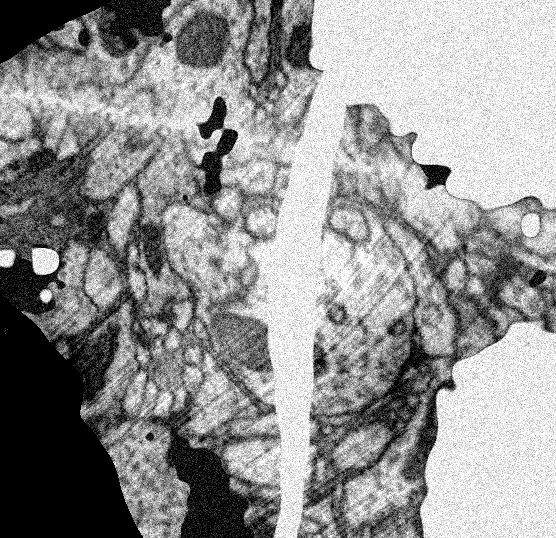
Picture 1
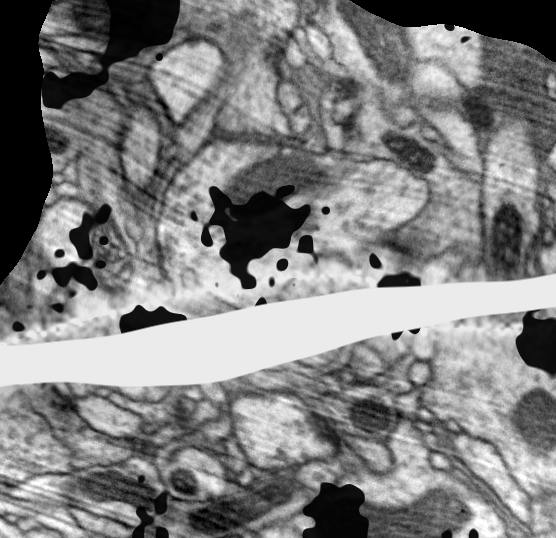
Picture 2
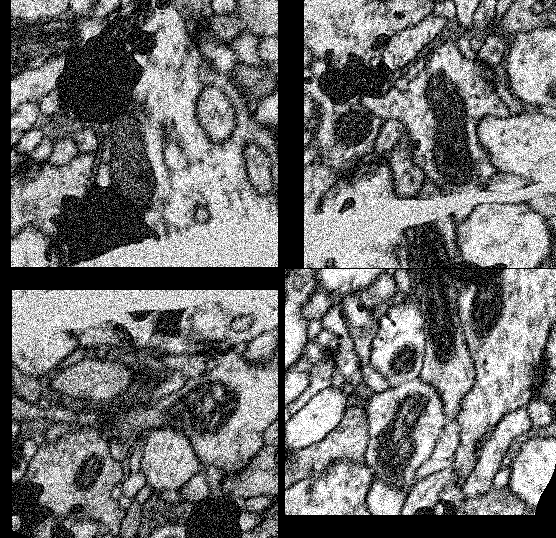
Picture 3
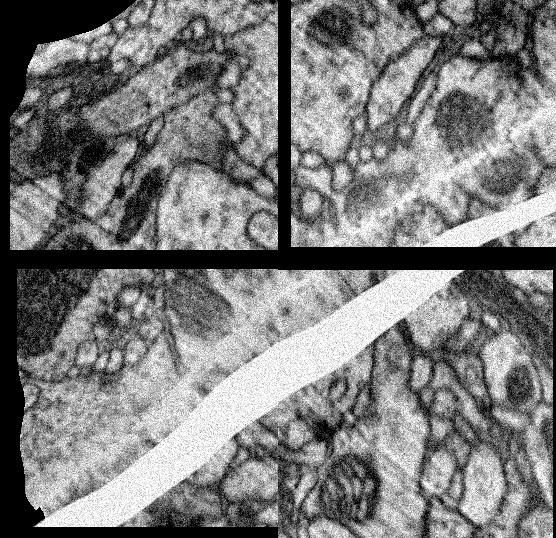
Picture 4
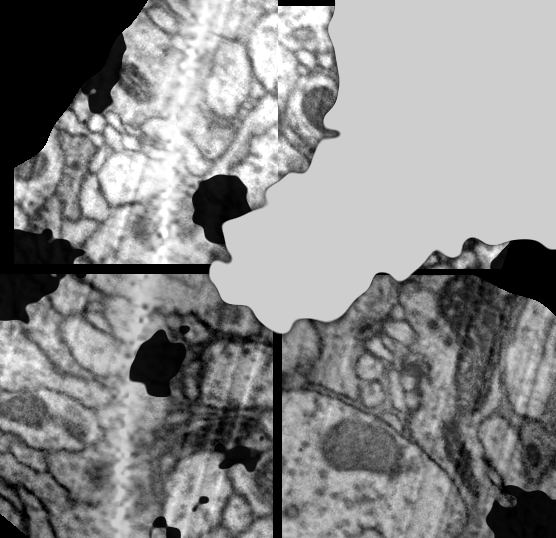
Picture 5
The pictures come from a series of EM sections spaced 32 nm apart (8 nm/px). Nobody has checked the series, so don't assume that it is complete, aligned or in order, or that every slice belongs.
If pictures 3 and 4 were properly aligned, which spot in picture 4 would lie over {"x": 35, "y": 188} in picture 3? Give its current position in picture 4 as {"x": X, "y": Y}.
{"x": 128, "y": 387}

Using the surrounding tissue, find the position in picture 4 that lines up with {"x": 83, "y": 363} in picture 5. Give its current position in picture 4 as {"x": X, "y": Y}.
{"x": 501, "y": 478}

